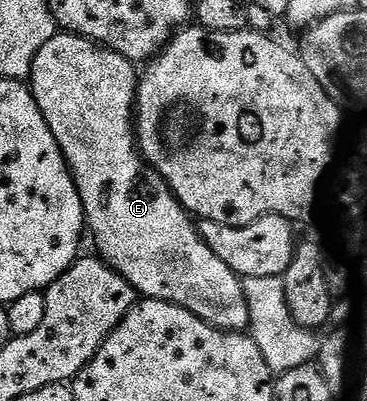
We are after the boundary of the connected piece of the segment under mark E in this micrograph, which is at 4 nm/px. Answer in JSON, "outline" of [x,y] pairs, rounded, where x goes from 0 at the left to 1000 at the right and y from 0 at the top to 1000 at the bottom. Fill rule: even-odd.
{"outline":[[[161,80],[139,100],[128,100],[128,110],[117,110],[117,120],[106,120],[106,130],[90,152],[90,177],[79,182],[74,197],[76,212],[90,227],[90,244],[106,259],[106,279],[117,279],[117,289],[172,379],[177,406],[199,426],[199,446],[210,461],[215,499],[232,521],[232,559],[240,581],[245,586],[253,581],[253,603],[264,611],[267,626],[262,623],[262,631],[278,653],[289,653],[313,678],[324,678],[335,688],[335,698],[354,703],[384,743],[420,743],[447,753],[471,753],[482,763],[510,768],[531,788],[542,788],[542,798],[553,798],[599,823],[676,825],[678,781],[670,768],[670,748],[659,738],[657,696],[646,691],[640,678],[629,678],[629,668],[619,668],[619,658],[608,658],[608,648],[597,648],[597,638],[586,638],[586,628],[575,628],[575,618],[548,594],[529,546],[499,521],[482,491],[460,476],[460,461],[420,424],[401,419],[401,406],[373,369],[368,257],[379,185],[376,177],[362,175],[371,175],[365,157],[349,155],[335,137],[319,135],[308,125],[289,125],[283,115],[248,102],[243,95],[218,95],[210,85]]]}

